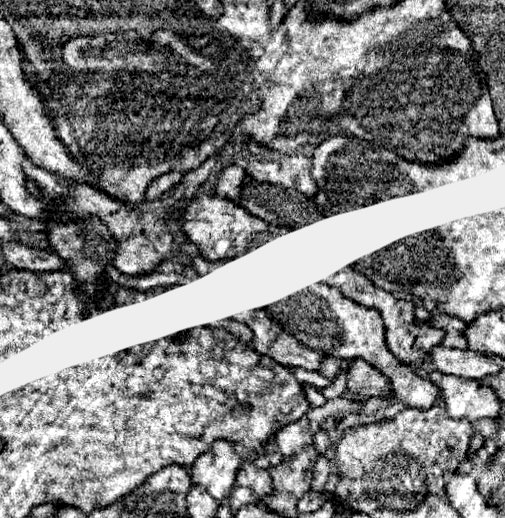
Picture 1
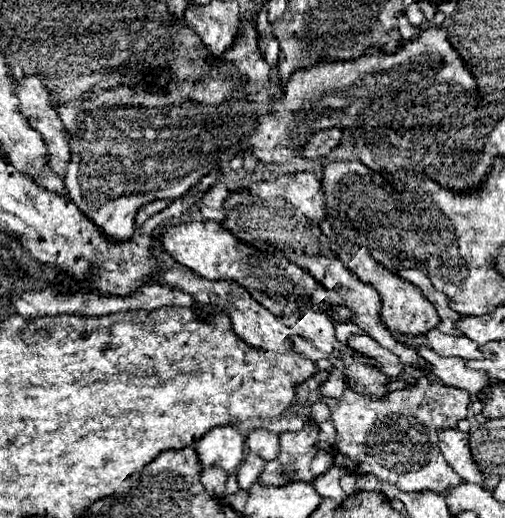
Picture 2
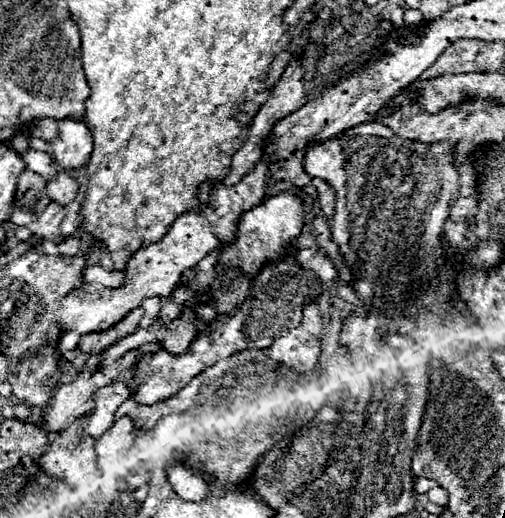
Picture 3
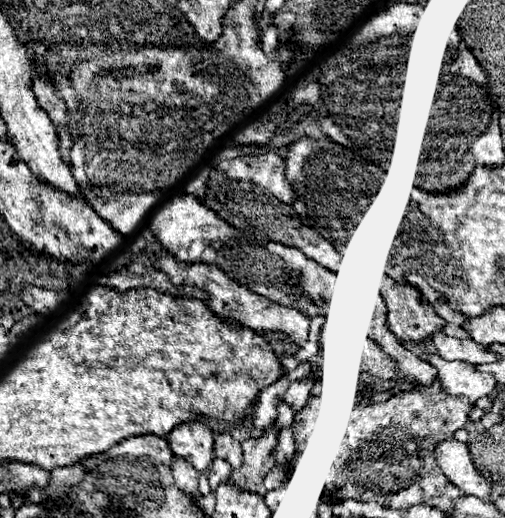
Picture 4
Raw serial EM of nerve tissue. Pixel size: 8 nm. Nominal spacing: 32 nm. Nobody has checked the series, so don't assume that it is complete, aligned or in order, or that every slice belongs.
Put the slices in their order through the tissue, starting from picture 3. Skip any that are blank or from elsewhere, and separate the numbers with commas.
3, 2, 4, 1

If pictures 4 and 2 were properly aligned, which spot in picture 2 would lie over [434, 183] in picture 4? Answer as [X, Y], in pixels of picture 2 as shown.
[450, 172]

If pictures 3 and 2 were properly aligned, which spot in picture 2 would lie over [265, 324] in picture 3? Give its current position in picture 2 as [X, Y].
[297, 231]

